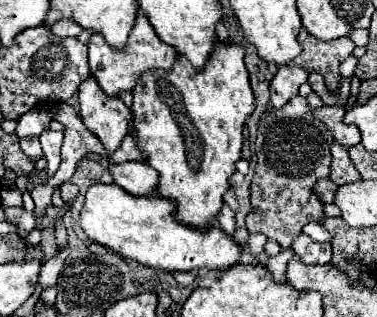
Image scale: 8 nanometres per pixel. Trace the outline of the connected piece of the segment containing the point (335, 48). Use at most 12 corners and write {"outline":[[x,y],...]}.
{"outline":[[306,29],[294,65],[316,71],[332,93],[338,91],[338,65],[352,53],[348,37],[318,41]]}

